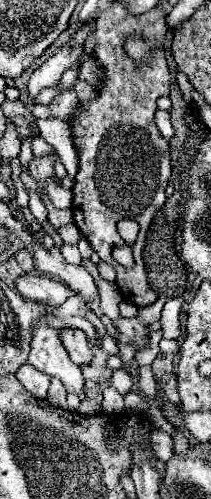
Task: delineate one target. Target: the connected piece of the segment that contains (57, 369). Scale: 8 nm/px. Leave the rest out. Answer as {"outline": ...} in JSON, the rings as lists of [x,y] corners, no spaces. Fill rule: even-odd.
{"outline":[[[38,320],[38,324],[32,328],[32,350],[28,362],[40,372],[60,378],[68,392],[84,398],[82,372],[70,360],[62,344],[60,330],[52,328],[48,322]]]}

